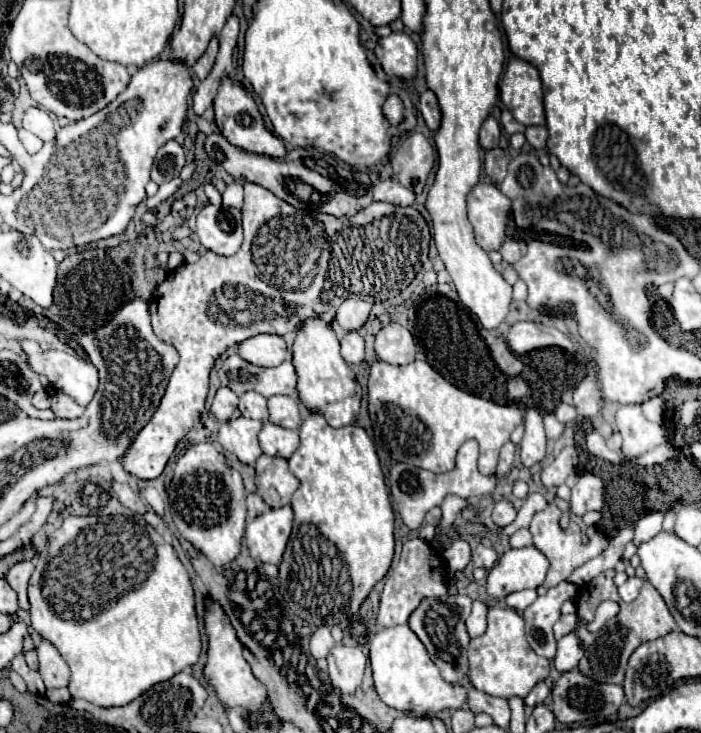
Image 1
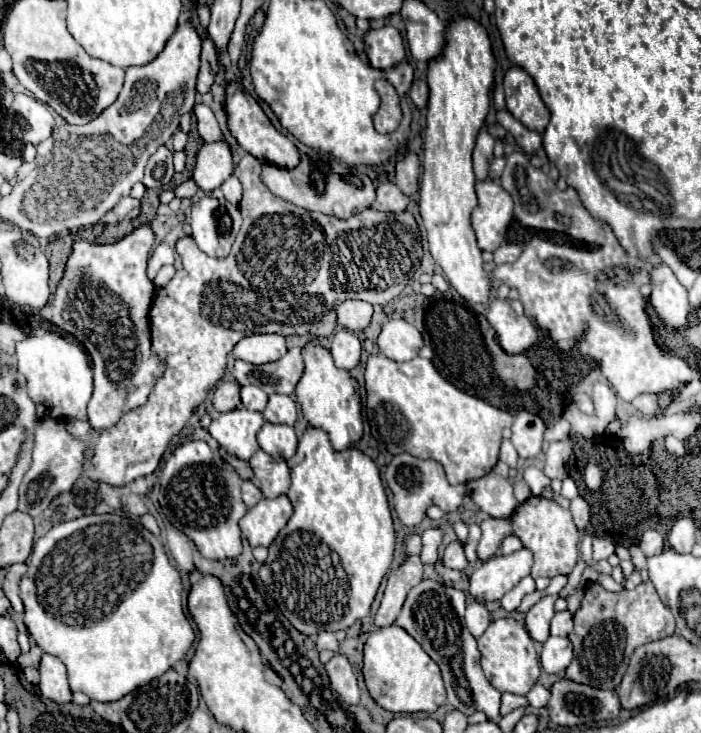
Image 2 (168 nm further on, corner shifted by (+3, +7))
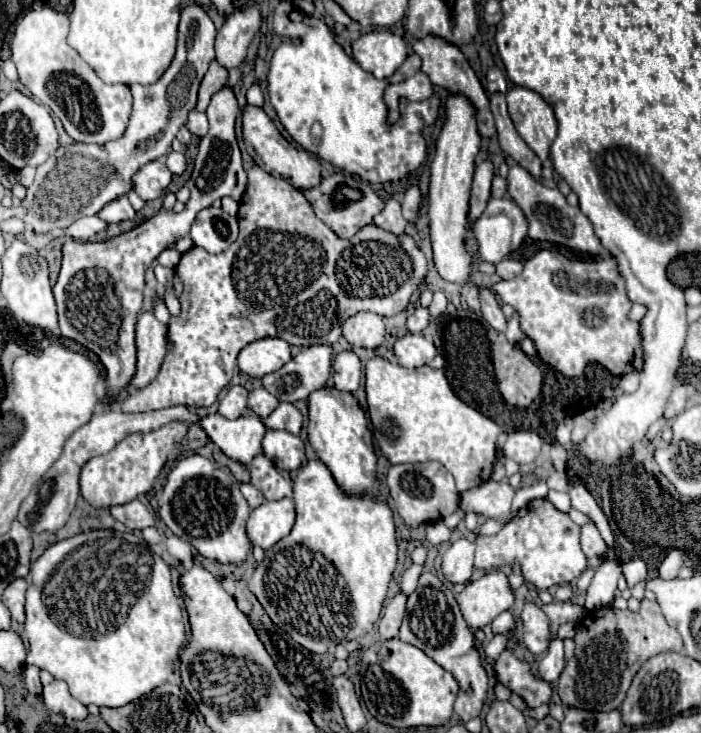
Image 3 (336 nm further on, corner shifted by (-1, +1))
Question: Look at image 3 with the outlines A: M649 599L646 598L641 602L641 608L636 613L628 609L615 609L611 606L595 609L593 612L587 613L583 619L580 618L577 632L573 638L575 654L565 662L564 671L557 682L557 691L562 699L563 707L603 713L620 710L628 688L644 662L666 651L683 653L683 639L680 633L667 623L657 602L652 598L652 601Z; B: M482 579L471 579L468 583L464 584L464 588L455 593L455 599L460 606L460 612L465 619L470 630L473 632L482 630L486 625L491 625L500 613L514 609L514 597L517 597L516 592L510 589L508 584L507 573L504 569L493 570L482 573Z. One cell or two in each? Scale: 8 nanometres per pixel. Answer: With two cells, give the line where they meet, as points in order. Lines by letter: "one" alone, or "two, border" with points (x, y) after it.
A: one
B: one

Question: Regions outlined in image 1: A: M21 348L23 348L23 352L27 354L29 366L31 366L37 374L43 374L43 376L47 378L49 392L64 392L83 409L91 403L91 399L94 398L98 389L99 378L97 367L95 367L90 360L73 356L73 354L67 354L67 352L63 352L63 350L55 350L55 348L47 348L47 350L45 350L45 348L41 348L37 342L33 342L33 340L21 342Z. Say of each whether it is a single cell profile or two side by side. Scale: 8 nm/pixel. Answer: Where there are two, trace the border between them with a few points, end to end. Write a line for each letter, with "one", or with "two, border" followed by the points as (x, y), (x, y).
A: one

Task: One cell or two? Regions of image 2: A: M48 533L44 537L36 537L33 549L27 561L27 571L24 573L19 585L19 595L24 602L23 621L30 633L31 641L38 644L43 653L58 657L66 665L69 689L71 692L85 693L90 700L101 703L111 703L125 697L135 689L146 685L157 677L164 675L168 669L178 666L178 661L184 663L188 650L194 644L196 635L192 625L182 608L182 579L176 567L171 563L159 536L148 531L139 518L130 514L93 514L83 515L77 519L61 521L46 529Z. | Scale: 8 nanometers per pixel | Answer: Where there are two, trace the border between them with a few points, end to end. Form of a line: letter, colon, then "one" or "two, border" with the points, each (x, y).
A: one

